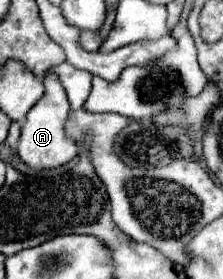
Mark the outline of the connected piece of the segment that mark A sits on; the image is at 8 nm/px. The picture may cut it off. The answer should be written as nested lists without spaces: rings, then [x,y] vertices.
[[[48,74],[44,78],[44,88],[46,88],[44,98],[40,102],[36,102],[36,106],[32,106],[32,110],[26,114],[26,122],[22,126],[20,142],[18,142],[18,148],[16,148],[22,162],[28,168],[34,168],[34,170],[58,168],[58,166],[68,164],[74,156],[78,156],[76,144],[70,142],[64,136],[64,122],[70,114],[70,104],[68,104],[68,98],[66,98],[66,90],[54,74]]]

